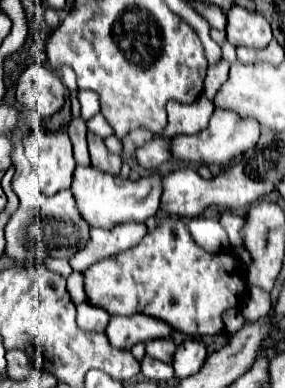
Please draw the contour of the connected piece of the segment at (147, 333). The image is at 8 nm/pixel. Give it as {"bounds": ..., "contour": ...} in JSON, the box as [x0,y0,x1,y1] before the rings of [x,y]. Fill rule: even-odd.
{"bounds":[105,314,171,348],"contour":[[[145,314],[133,316],[113,316],[105,330],[109,344],[113,348],[131,348],[137,342],[147,342],[153,338],[169,336],[171,328],[165,322],[157,322],[157,318],[149,318]]]}

